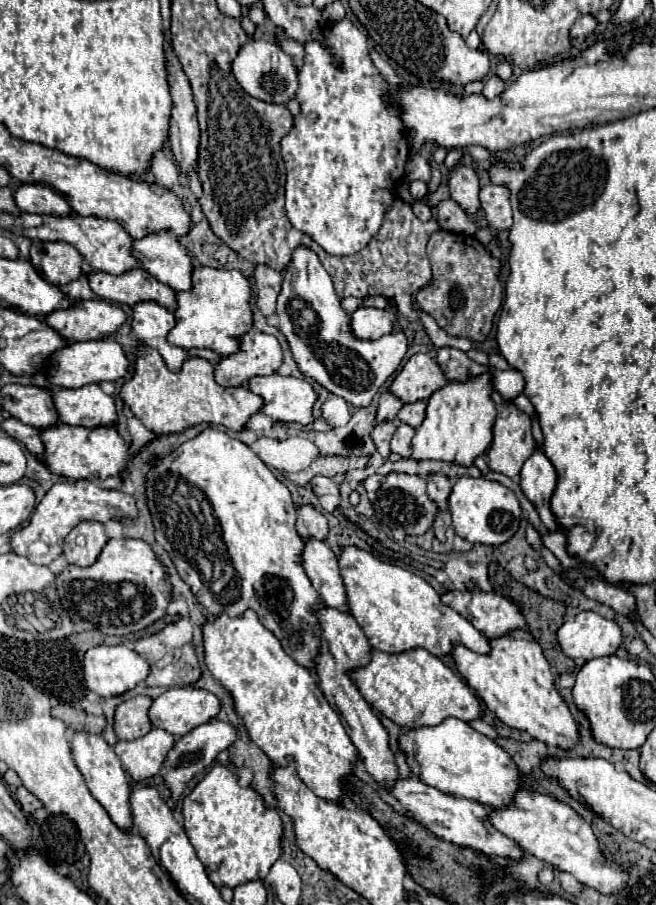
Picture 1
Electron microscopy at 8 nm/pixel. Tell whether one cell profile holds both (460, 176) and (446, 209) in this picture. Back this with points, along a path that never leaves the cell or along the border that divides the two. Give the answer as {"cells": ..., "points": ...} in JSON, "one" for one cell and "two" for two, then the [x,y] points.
{"cells":"two","points":[[450,197],[471,216]]}

